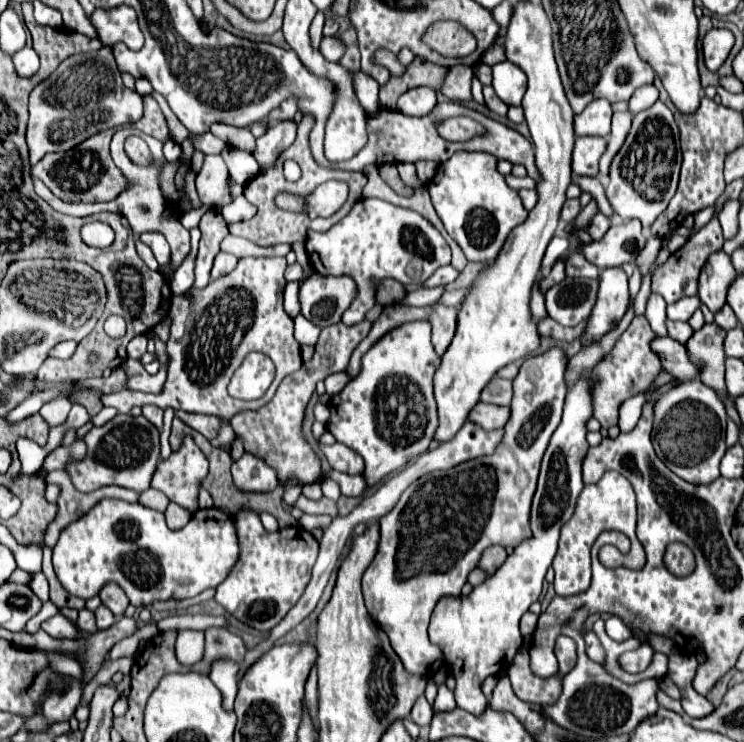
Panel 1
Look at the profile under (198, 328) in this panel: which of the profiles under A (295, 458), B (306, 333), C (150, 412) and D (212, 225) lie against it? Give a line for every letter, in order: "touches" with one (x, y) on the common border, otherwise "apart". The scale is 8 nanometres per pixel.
A: touches (271, 398)
B: touches (293, 333)
C: touches (154, 405)
D: touches (203, 286)

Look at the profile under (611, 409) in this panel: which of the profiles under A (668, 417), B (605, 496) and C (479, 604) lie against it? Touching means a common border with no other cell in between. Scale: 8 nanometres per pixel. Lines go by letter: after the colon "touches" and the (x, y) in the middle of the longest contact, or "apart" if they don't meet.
A: apart
B: apart
C: touches (590, 392)

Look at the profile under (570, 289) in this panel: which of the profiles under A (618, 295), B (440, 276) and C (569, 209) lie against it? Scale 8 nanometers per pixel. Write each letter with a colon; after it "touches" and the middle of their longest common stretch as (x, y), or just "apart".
A: touches (595, 300)
B: apart
C: apart

